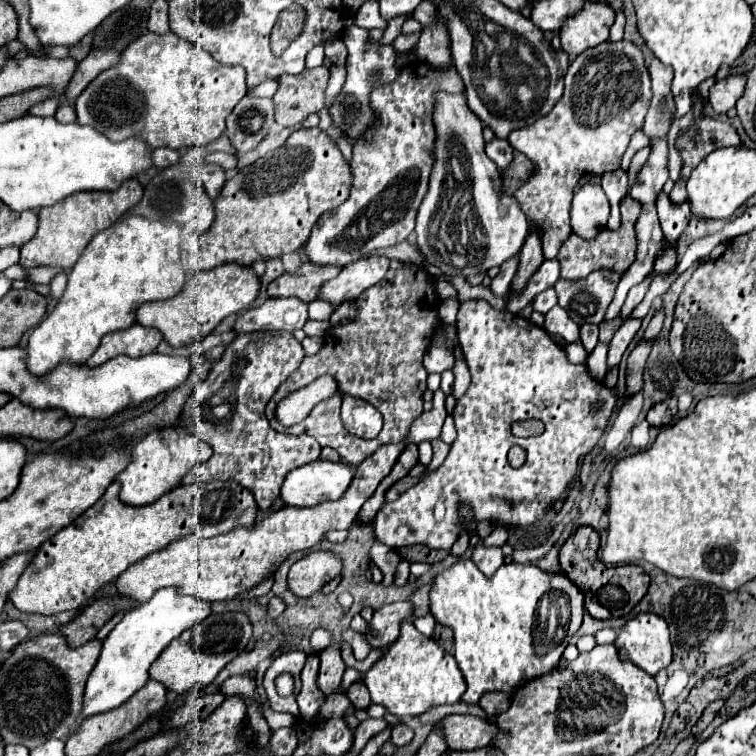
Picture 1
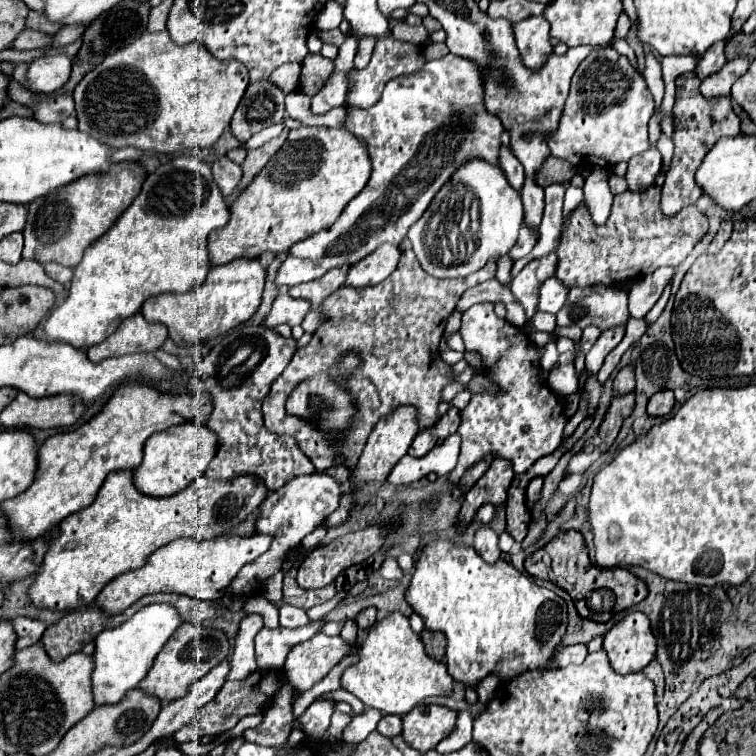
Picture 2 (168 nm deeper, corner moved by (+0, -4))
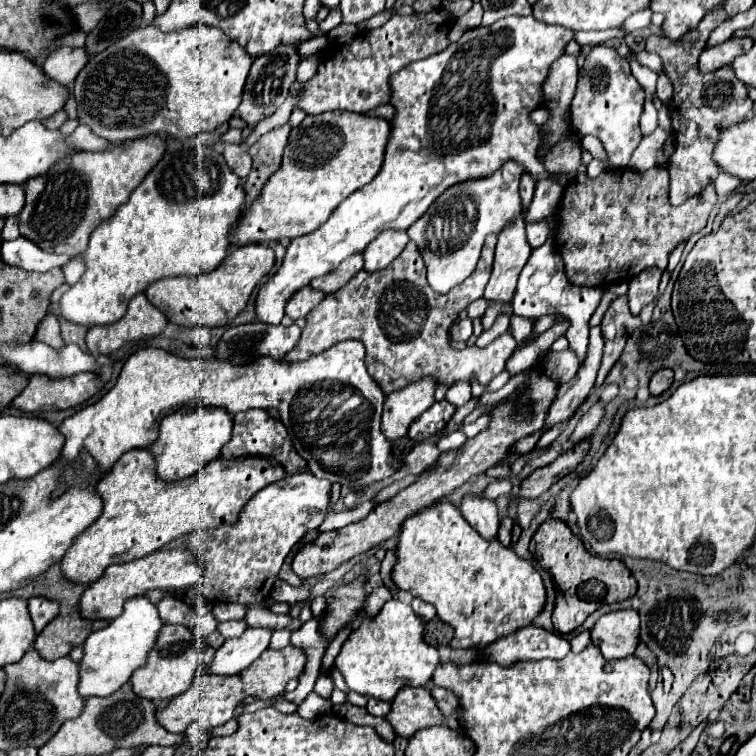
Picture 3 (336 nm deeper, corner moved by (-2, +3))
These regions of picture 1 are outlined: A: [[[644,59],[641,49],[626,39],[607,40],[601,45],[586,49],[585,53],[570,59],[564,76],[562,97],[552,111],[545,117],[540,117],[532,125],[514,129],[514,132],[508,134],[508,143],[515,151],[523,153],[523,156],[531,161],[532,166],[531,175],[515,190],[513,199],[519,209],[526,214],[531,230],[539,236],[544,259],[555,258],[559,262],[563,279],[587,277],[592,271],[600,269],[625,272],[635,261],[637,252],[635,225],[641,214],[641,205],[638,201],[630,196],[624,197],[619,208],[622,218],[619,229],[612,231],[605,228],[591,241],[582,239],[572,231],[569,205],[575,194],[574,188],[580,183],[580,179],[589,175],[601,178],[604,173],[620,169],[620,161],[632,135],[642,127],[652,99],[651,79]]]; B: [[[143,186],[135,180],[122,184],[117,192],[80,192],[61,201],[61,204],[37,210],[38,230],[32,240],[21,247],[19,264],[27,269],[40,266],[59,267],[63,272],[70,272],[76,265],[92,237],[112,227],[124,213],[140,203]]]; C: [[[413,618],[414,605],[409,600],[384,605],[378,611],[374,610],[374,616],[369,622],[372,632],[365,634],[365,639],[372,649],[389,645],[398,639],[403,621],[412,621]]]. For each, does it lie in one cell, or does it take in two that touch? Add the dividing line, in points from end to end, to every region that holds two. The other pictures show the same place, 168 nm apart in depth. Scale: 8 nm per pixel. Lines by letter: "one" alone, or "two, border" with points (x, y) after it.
A: two, border (572, 231), (561, 245), (554, 257)
B: one
C: one

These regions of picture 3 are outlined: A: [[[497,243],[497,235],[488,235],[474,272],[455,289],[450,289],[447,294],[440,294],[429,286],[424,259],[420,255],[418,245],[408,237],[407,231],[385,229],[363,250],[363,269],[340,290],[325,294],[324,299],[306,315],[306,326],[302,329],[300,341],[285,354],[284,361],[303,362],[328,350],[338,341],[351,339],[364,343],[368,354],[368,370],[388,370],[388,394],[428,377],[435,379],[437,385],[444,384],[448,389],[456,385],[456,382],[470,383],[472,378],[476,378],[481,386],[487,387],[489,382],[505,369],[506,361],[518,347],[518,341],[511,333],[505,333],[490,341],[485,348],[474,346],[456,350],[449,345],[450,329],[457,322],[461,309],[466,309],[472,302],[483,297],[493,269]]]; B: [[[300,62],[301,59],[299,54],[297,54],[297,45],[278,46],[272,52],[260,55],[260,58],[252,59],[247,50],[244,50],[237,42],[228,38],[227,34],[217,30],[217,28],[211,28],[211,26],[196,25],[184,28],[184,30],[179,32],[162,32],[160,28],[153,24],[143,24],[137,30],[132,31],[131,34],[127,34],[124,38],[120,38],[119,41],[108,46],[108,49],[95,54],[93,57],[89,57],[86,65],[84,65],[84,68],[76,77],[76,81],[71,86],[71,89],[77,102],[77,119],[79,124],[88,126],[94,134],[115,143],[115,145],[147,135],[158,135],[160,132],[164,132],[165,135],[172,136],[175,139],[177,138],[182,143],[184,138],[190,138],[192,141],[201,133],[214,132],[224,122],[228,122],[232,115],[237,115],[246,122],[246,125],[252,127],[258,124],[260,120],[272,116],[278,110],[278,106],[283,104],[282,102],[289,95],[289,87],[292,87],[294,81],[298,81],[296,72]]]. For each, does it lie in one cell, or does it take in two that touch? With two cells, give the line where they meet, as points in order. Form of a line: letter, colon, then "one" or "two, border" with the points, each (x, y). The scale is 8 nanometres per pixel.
A: two, border (409, 239), (403, 249), (387, 266), (375, 271), (363, 269)
B: two, border (253, 59), (242, 88), (241, 100), (234, 112), (235, 114)

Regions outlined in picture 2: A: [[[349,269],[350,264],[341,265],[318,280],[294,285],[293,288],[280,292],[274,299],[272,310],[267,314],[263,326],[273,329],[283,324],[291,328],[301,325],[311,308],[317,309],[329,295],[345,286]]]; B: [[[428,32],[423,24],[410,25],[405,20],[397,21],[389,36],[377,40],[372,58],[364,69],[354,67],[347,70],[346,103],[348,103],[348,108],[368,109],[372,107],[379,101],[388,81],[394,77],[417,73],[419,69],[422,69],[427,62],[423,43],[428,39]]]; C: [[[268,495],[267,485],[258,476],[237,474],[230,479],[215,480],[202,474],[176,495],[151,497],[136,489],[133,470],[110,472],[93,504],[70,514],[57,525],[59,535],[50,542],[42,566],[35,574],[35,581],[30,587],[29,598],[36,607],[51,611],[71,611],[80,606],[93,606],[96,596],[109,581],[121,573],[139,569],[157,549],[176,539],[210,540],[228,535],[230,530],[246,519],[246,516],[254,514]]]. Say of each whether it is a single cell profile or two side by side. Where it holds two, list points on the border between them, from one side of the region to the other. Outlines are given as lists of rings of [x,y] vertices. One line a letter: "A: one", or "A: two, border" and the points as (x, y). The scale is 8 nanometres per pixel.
A: two, border (285, 291), (292, 296), (305, 298), (312, 307)
B: two, border (392, 31), (392, 34), (398, 40), (422, 45)
C: one

